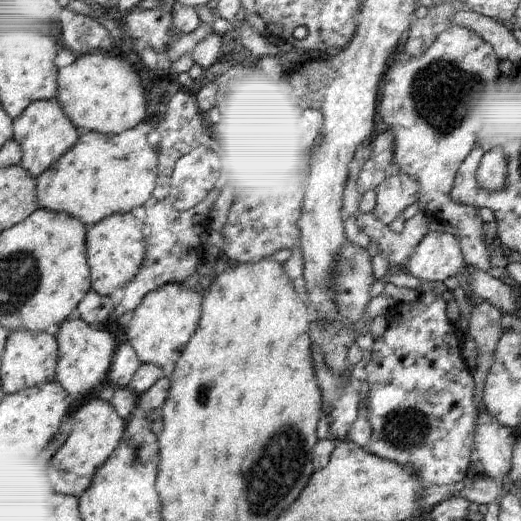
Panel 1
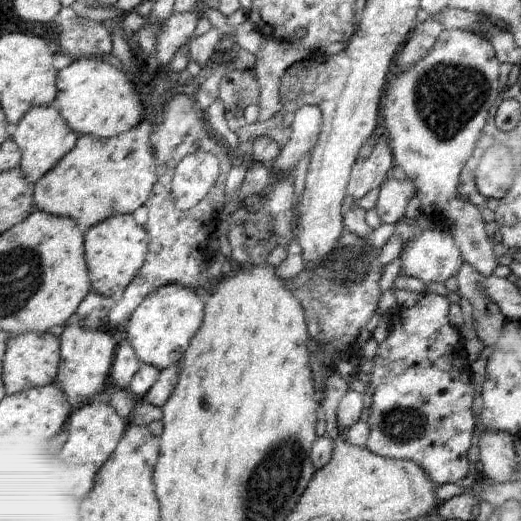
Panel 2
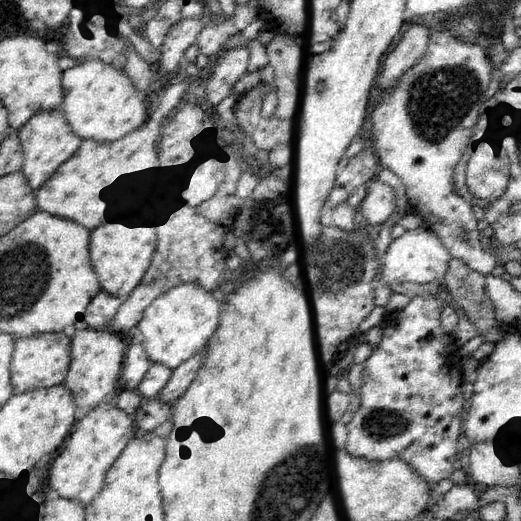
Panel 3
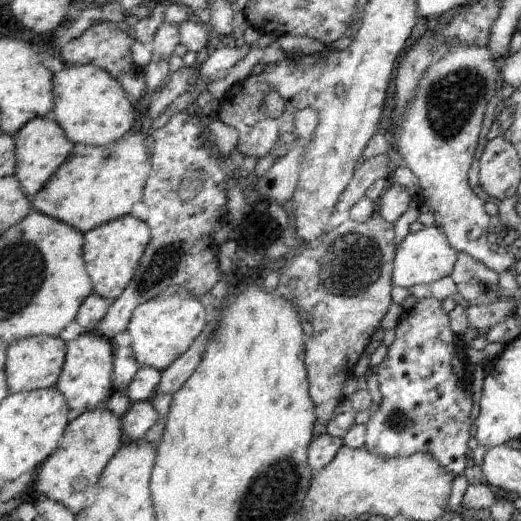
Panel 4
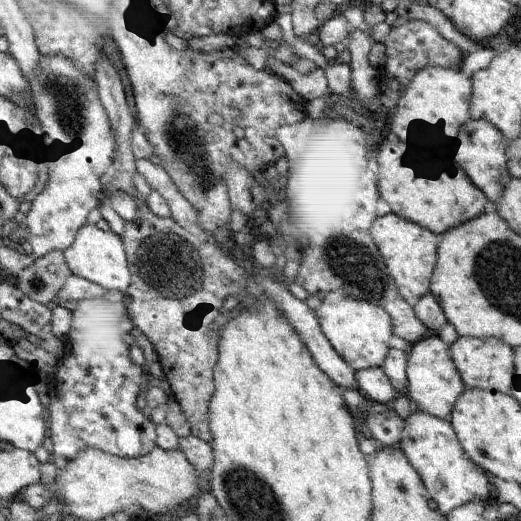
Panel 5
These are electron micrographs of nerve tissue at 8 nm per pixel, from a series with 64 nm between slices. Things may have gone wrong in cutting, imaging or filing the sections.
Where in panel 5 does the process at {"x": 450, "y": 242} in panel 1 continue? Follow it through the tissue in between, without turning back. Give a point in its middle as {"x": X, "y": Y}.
{"x": 98, "y": 256}

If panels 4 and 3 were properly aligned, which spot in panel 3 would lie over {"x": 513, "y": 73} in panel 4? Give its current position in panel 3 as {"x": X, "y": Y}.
{"x": 504, "y": 74}

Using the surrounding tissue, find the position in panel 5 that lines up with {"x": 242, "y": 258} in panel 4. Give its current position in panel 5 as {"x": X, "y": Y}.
{"x": 278, "y": 258}

